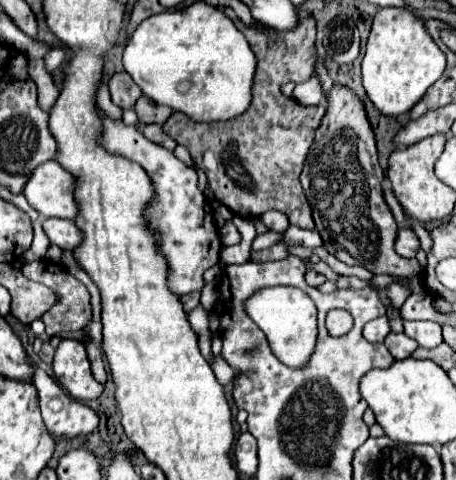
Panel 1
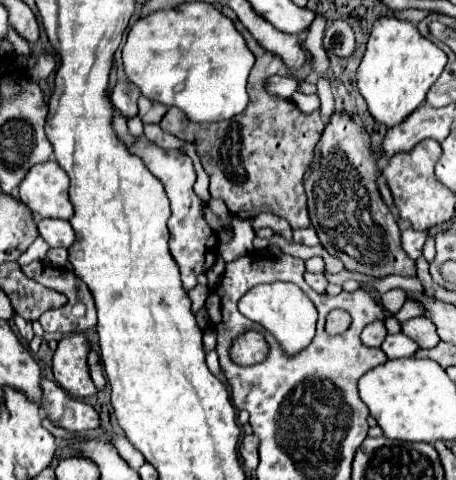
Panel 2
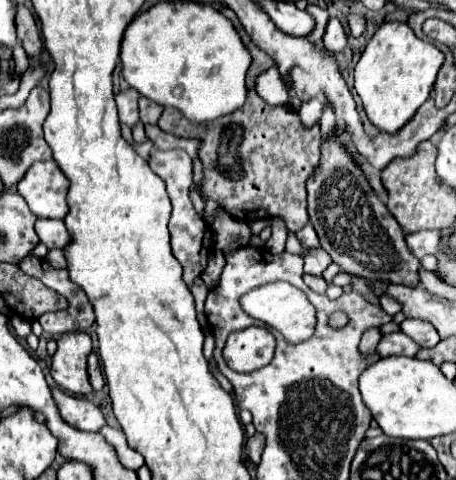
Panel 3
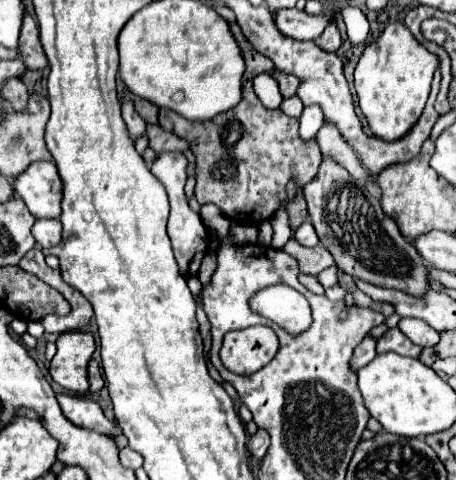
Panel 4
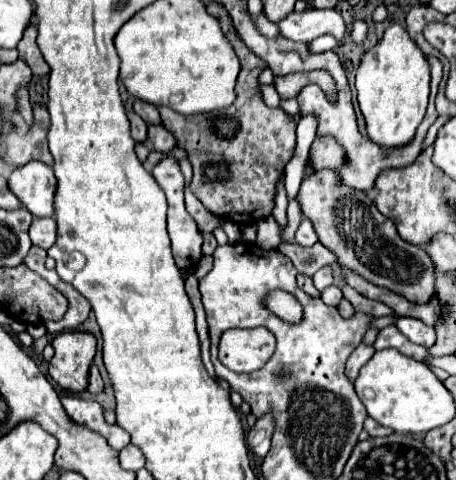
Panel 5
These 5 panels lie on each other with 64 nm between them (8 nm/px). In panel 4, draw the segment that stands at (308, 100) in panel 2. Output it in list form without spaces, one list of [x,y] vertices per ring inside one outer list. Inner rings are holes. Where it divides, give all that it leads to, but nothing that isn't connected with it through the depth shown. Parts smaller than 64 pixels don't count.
[[[316,106],[304,108],[304,112],[300,116],[300,130],[298,130],[300,138],[302,140],[312,140],[322,124],[324,124],[324,116],[322,116],[320,108],[316,108]]]

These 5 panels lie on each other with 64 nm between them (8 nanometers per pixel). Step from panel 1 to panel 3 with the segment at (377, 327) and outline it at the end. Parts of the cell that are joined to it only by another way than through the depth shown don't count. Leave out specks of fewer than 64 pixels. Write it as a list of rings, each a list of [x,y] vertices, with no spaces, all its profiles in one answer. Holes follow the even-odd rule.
[[[378,328],[366,330],[364,336],[362,336],[362,342],[360,342],[360,352],[362,352],[364,356],[372,356],[372,354],[376,352],[376,344],[378,344],[378,342],[380,342],[380,332],[378,332]]]

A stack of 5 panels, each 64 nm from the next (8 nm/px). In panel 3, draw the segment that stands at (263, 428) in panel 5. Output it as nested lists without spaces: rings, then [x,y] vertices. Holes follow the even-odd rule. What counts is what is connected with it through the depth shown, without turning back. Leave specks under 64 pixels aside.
[[[256,434],[256,436],[252,436],[252,438],[248,438],[246,440],[246,444],[244,444],[244,452],[248,454],[248,458],[252,460],[252,462],[260,462],[260,456],[262,456],[262,452],[264,452],[264,444],[266,444],[266,436],[264,434]]]

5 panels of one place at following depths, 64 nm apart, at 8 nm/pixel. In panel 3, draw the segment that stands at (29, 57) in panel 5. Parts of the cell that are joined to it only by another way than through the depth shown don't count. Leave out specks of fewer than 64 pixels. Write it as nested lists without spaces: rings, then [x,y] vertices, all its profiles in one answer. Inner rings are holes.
[[[18,6],[18,14],[16,14],[16,30],[18,30],[18,40],[22,42],[22,48],[26,50],[26,54],[30,58],[36,58],[42,54],[42,40],[40,40],[40,32],[36,26],[36,20],[32,16],[32,12],[24,6]]]

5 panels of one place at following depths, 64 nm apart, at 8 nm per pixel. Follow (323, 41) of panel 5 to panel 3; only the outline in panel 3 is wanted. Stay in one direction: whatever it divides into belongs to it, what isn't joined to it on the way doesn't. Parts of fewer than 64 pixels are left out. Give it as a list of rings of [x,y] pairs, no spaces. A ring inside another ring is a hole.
[[[326,30],[326,34],[324,34],[324,48],[328,52],[342,52],[346,46],[348,46],[348,40],[344,40],[342,34],[338,34],[338,32],[334,34],[334,32]]]

